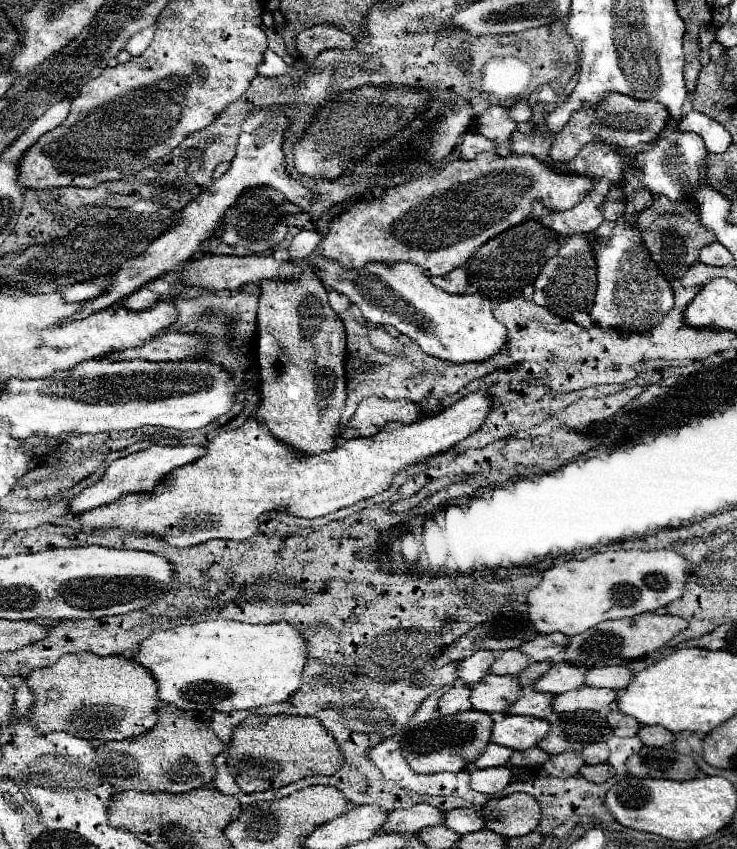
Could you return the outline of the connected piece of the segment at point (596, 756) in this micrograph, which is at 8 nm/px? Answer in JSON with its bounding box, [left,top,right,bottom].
[582,743,608,765]

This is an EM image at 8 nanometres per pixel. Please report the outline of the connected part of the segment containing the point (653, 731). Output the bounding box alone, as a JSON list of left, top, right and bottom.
[636,725,674,747]

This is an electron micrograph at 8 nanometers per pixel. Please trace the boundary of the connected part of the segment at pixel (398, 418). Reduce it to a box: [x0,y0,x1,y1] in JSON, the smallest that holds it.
[352,397,420,437]

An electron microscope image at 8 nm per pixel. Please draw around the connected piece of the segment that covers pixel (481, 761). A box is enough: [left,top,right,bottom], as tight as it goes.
[474,743,512,769]

